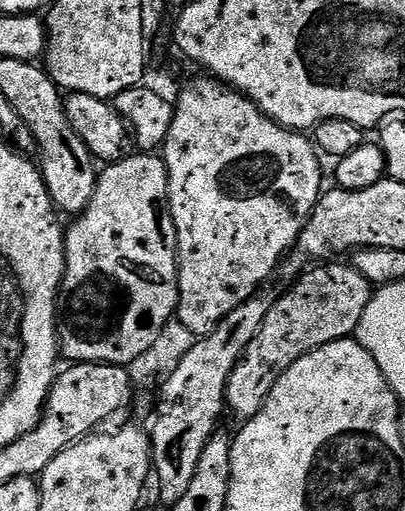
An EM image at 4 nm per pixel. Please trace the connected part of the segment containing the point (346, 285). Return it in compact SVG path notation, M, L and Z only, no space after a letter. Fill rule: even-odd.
M342 261L314 265L291 286L295 286L291 291L275 298L268 317L264 317L264 325L260 325L260 333L252 337L252 345L248 345L228 381L226 406L229 414L234 414L238 421L260 413L268 393L272 393L272 385L276 385L300 357L320 349L320 345L351 338L360 325L360 317L364 317L364 309L368 309L372 285L360 277L354 266L346 264L345 267L338 262Z

